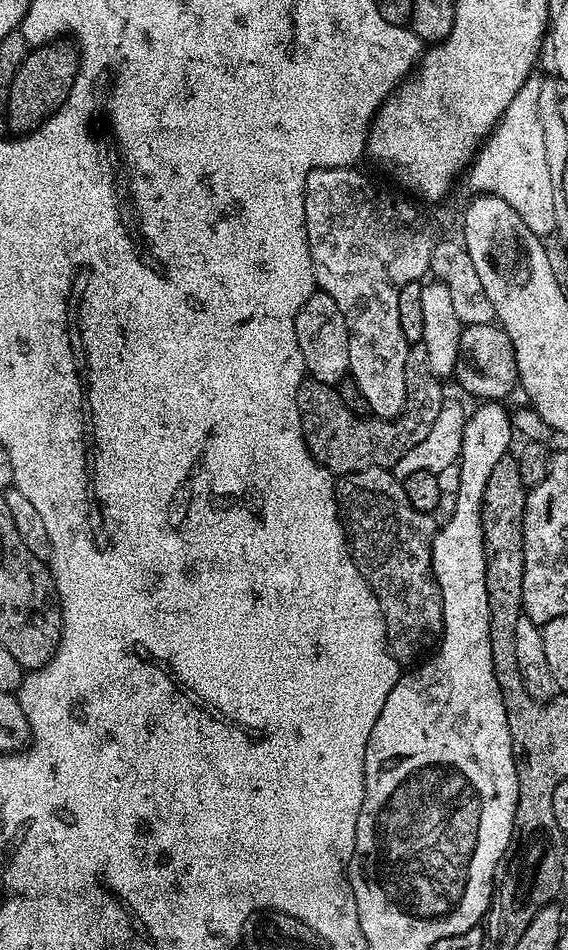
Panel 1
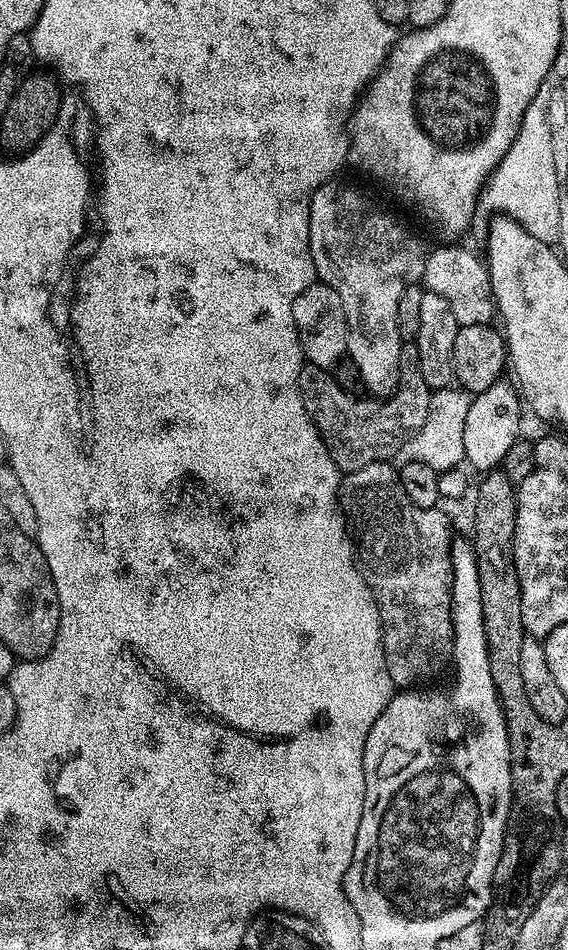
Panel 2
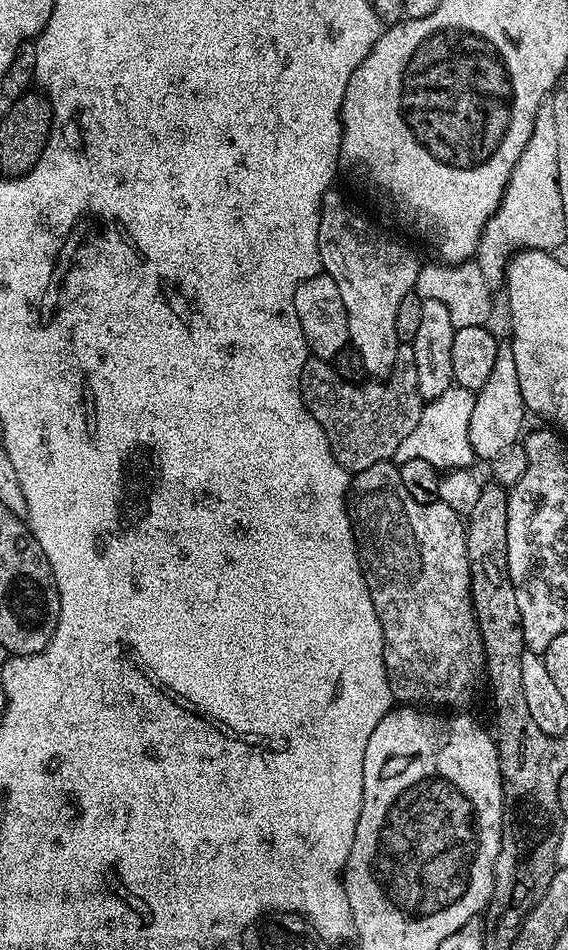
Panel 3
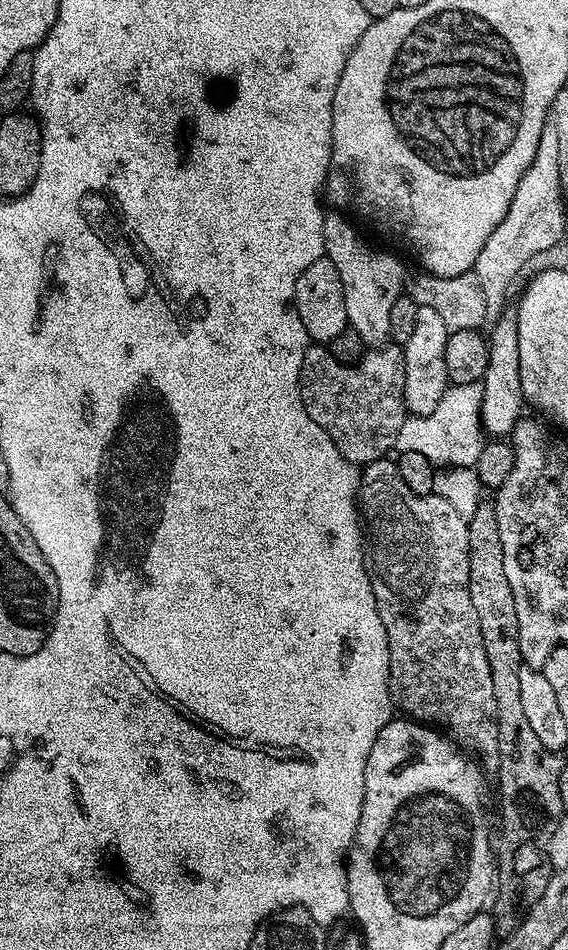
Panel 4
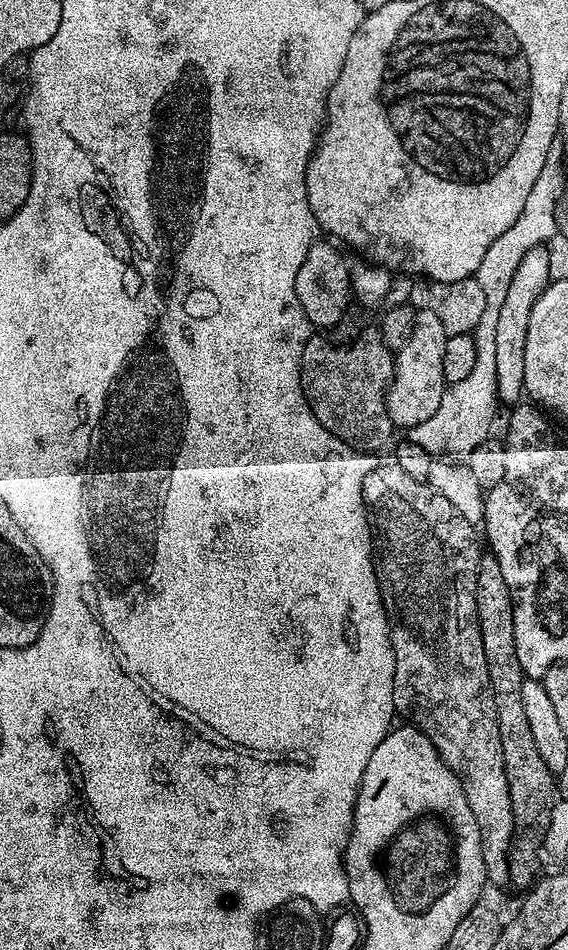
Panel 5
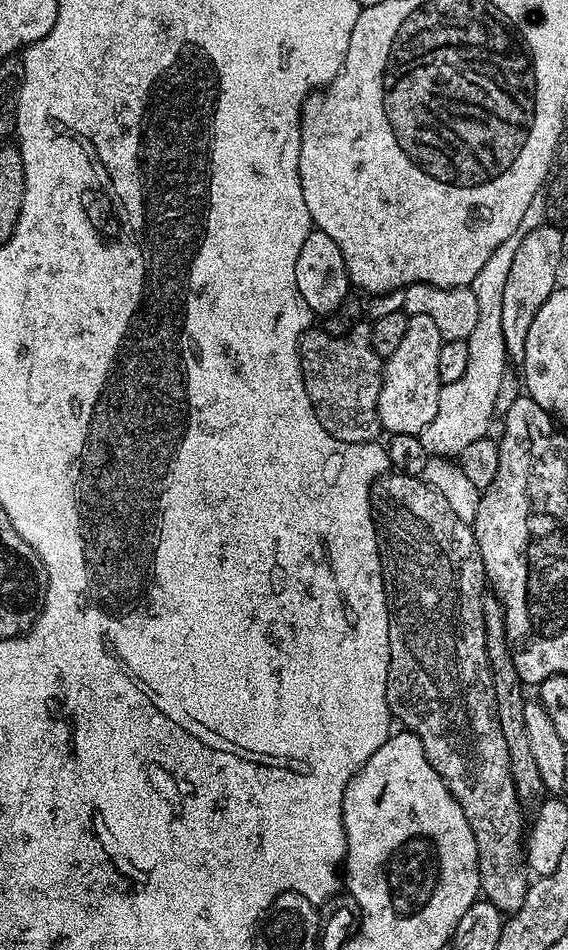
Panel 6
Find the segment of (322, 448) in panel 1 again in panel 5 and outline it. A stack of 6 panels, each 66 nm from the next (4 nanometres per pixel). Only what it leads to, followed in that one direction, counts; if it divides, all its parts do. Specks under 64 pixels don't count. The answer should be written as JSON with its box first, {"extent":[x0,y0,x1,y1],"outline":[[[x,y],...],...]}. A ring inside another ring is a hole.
{"extent":[300,330,396,453],"outline":[[[376,330],[362,333],[345,348],[320,336],[323,335],[310,337],[300,359],[300,385],[314,418],[318,418],[327,432],[357,452],[379,453],[379,448],[386,447],[394,433],[388,413],[388,387],[396,373],[393,349],[384,345]]]}

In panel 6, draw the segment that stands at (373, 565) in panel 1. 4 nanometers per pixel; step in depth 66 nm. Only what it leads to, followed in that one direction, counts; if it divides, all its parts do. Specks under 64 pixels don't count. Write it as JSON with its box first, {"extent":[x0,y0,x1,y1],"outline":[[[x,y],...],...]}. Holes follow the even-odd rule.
{"extent":[372,470,530,914],"outline":[[[395,470],[379,476],[372,484],[372,514],[376,522],[376,547],[380,551],[378,563],[382,566],[382,579],[384,580],[384,598],[388,605],[388,677],[386,678],[386,702],[393,717],[400,720],[407,731],[414,733],[422,742],[422,750],[426,750],[426,758],[434,770],[446,782],[450,794],[462,806],[466,814],[466,822],[474,830],[474,838],[478,842],[478,870],[480,871],[480,891],[483,899],[489,900],[498,910],[505,914],[517,912],[523,904],[526,904],[526,894],[530,883],[530,872],[526,867],[526,816],[522,811],[522,805],[518,794],[512,770],[510,768],[510,754],[506,746],[506,738],[502,736],[502,726],[498,722],[498,710],[494,702],[494,682],[490,662],[486,654],[486,626],[482,616],[482,606],[486,595],[486,577],[484,575],[484,563],[482,554],[478,550],[476,536],[472,532],[472,526],[462,522],[454,510],[450,510],[450,502],[435,488],[430,487],[421,477],[405,476],[403,472]]]}

